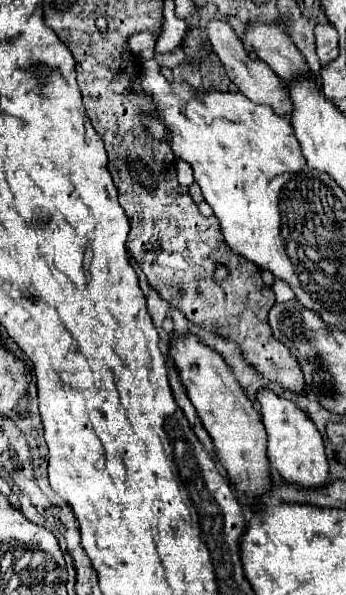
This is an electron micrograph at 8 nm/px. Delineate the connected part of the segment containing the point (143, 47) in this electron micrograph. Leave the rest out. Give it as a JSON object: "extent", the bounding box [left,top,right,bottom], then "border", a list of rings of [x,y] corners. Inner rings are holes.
{"extent":[130,32,156,60],"border":[[[140,32],[134,34],[130,40],[130,50],[136,52],[136,56],[140,56],[142,60],[150,60],[154,56],[154,44],[156,44],[156,36],[152,36],[152,32]]]}

